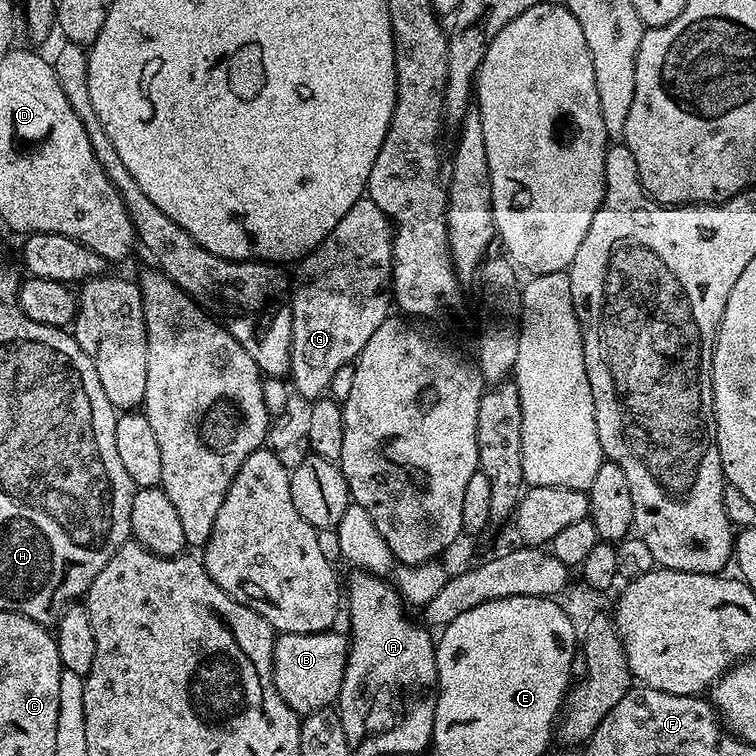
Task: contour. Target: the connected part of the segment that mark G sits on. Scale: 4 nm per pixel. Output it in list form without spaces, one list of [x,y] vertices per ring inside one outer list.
[[[361,198],[346,210],[342,222],[330,230],[326,239],[299,261],[300,269],[296,280],[291,281],[291,303],[293,314],[292,370],[290,384],[295,395],[305,396],[308,402],[315,402],[325,395],[332,379],[359,356],[362,346],[370,342],[374,330],[387,320],[392,299],[392,227],[391,220],[374,202]]]

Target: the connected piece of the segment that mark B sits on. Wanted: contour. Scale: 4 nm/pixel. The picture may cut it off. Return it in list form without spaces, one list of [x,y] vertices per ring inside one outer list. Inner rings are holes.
[[[336,630],[314,634],[282,632],[277,635],[272,655],[272,677],[278,694],[282,694],[290,710],[307,714],[337,703],[348,661],[349,643],[349,637],[339,636]]]

